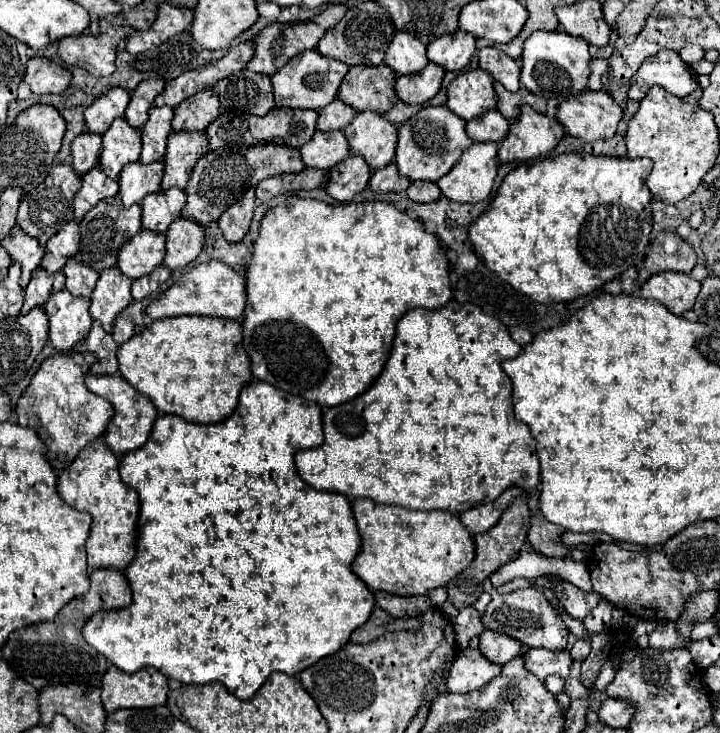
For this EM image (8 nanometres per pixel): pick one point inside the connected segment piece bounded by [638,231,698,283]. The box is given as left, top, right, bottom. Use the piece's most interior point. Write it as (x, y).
(668, 252)

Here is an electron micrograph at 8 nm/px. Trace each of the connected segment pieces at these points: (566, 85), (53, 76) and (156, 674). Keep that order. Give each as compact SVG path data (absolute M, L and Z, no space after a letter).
M534 31L524 41L520 81L526 89L546 101L564 101L588 89L590 59L588 43L582 37L572 37L566 31Z
M36 55L26 65L24 81L34 93L62 93L70 85L70 71Z
M110 667L102 677L102 703L108 713L116 709L142 709L164 705L168 693L168 679L154 667L144 667L128 675Z

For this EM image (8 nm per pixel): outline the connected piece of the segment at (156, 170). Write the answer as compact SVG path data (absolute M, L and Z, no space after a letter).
M142 161L128 163L120 171L118 197L126 207L140 203L142 197L160 191L162 175L164 175L164 161L154 161L148 165L144 165Z

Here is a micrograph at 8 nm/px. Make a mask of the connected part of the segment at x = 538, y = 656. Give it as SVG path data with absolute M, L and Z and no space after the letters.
M528 649L526 653L522 653L522 661L524 667L536 675L538 679L546 679L548 675L560 675L562 679L566 679L570 675L570 653L566 649L562 651L550 651L550 649Z

